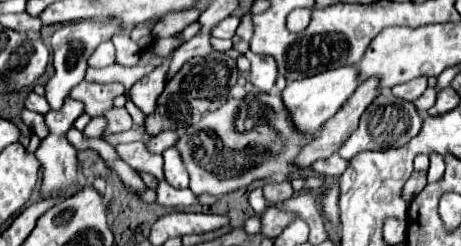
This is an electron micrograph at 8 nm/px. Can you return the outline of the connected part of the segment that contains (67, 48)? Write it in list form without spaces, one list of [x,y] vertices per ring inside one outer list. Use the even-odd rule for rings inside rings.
[[[107,18],[107,20],[83,20],[75,24],[63,24],[59,30],[51,36],[51,50],[53,50],[53,66],[55,66],[55,76],[47,82],[45,86],[45,98],[51,106],[51,110],[59,110],[69,94],[69,90],[85,78],[87,70],[87,60],[91,52],[101,44],[111,40],[117,32],[121,30],[121,22],[117,18]]]

